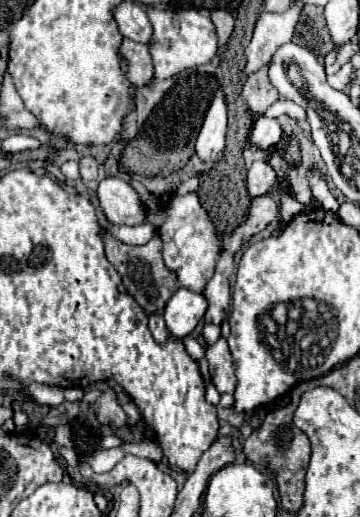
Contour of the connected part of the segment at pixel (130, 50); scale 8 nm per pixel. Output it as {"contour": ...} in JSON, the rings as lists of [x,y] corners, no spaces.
{"contour":[[[123,38],[119,52],[127,62],[127,78],[133,86],[139,88],[153,80],[153,64],[147,44],[139,44],[129,38]]]}

